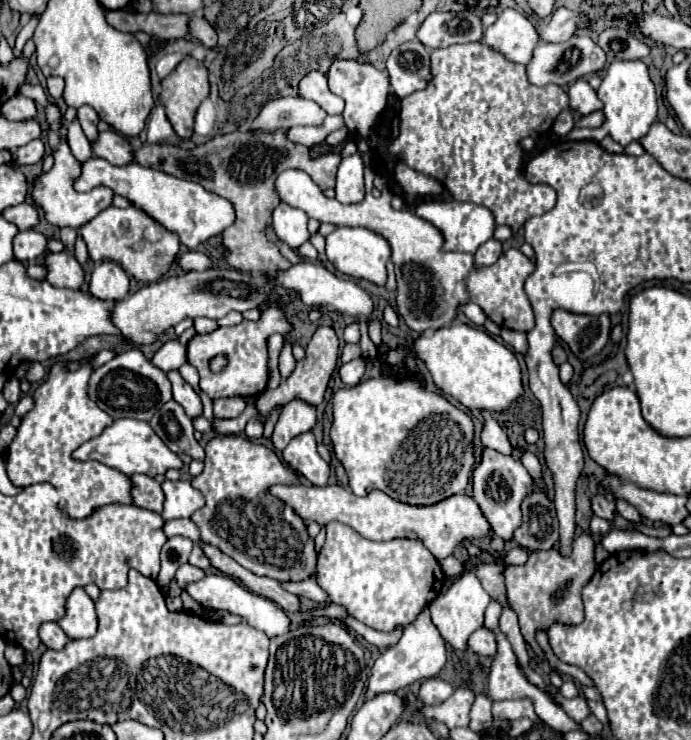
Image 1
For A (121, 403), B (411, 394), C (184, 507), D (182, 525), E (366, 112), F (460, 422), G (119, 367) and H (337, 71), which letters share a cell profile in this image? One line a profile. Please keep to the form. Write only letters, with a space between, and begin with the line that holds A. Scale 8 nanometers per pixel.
A G
B F
C
D
E H

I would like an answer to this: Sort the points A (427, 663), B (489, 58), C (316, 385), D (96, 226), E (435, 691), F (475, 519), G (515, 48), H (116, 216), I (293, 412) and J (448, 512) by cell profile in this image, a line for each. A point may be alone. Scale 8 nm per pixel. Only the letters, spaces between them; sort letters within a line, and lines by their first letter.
A
B
C
D H
E
F J
G
I

